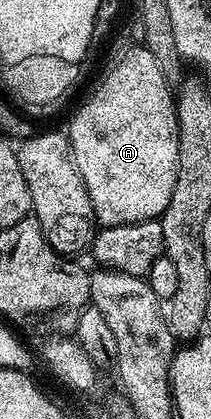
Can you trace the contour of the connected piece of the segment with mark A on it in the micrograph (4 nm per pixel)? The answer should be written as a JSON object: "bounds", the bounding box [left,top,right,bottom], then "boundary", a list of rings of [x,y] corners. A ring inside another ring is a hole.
{"bounds":[66,45,178,227],"boundary":[[[145,45],[123,51],[120,63],[81,104],[66,127],[72,159],[86,184],[101,227],[159,219],[170,204],[178,168],[173,87]]]}

